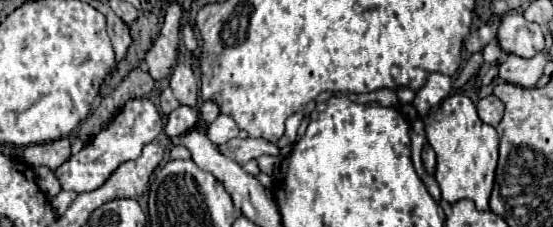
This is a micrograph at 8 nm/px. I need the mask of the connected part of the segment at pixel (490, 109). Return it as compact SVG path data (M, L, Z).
M487 95L487 97L479 99L479 103L477 103L477 113L479 113L479 117L481 117L485 123L493 125L493 127L499 125L499 121L501 121L501 117L503 117L503 111L505 111L505 105L503 105L503 101L497 99L495 95Z

